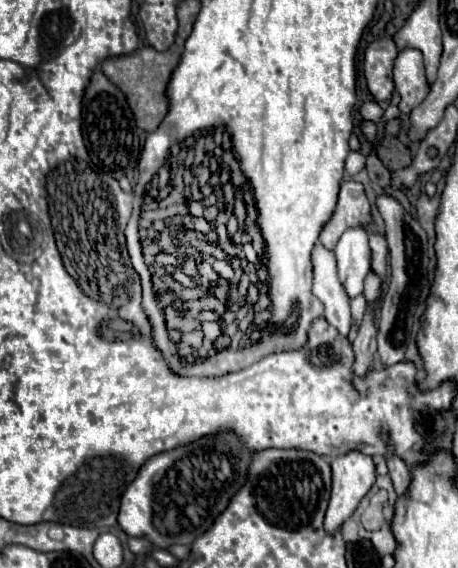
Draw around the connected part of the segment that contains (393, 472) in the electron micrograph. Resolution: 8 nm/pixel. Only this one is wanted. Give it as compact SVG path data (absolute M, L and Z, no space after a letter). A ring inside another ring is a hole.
M387 456L387 466L389 466L389 476L393 480L393 488L395 488L397 496L403 496L409 490L409 484L411 484L409 466L395 456Z

